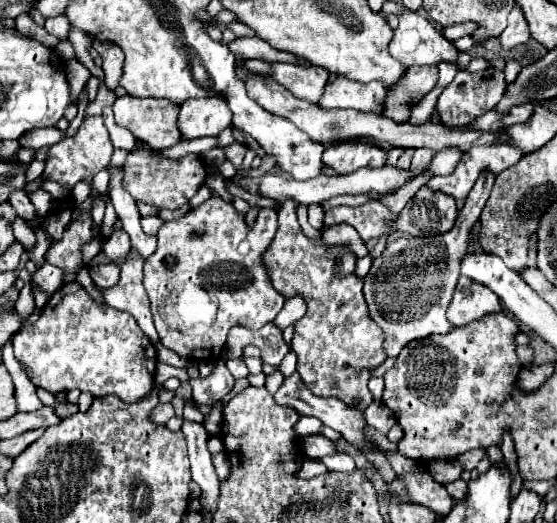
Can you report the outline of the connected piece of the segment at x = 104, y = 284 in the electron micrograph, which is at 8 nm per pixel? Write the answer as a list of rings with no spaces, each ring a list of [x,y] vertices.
[[[105,264],[105,266],[93,266],[91,278],[101,288],[113,288],[119,282],[119,266],[117,264]]]

